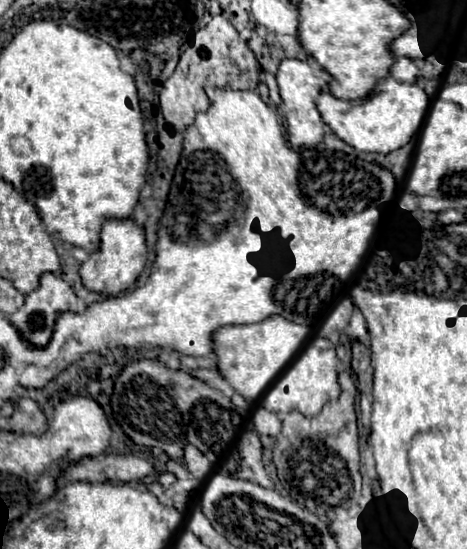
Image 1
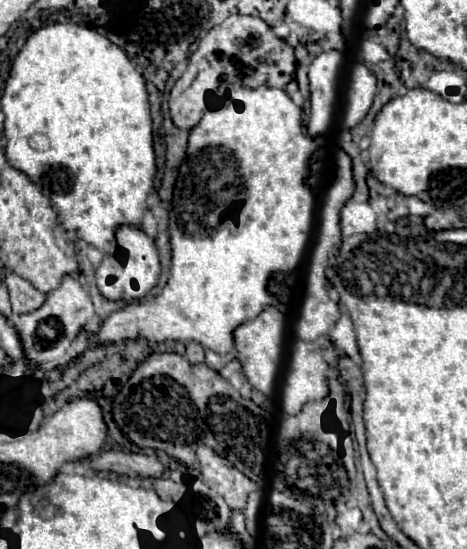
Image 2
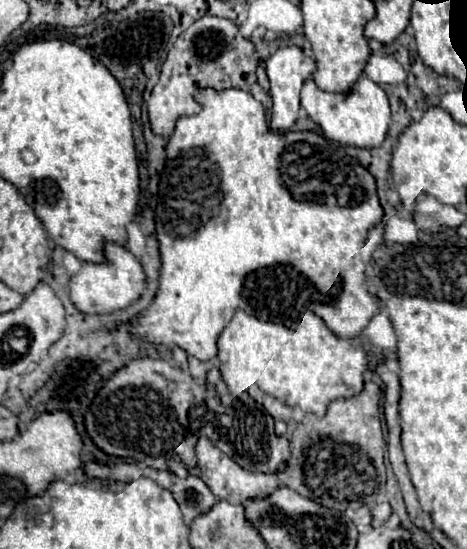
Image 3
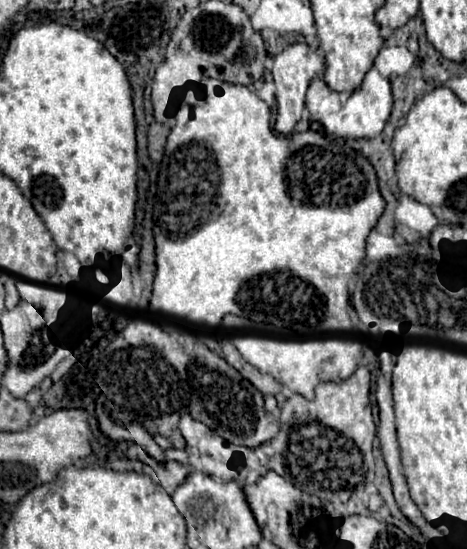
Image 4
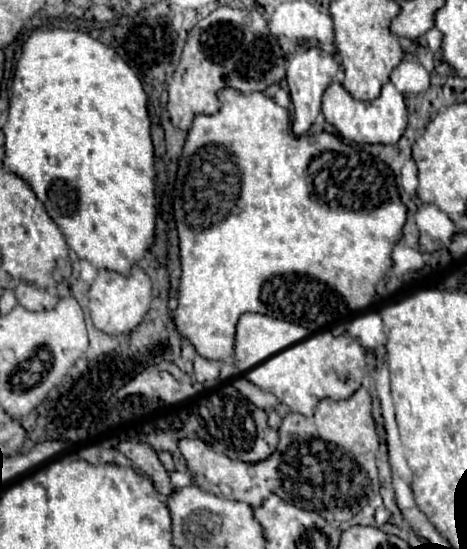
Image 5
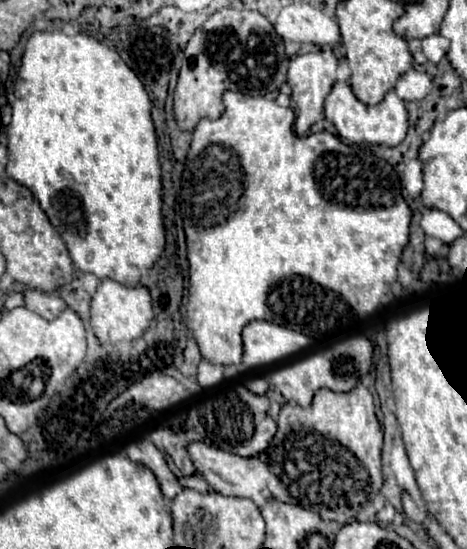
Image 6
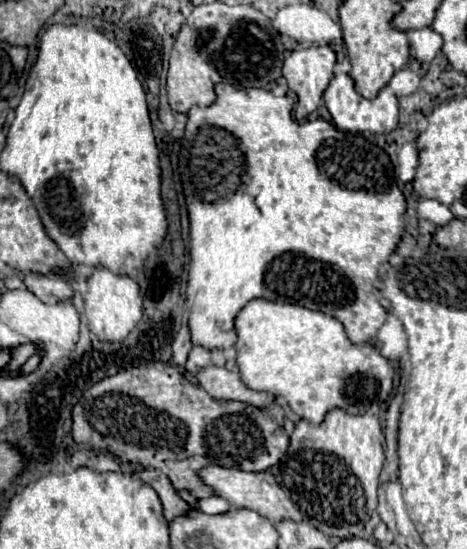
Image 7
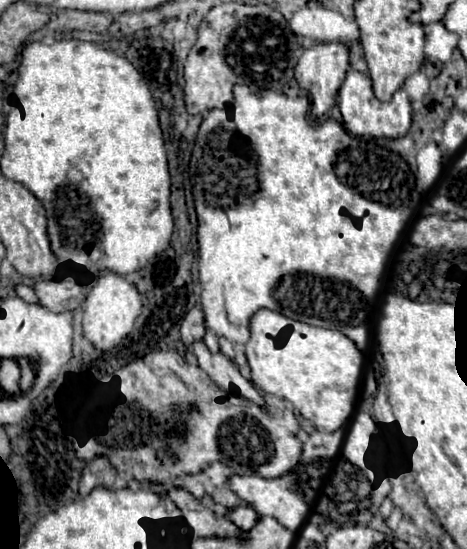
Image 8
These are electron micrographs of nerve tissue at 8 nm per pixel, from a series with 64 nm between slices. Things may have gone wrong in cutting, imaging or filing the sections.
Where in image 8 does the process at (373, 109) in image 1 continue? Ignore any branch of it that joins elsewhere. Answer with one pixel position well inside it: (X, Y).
(364, 115)

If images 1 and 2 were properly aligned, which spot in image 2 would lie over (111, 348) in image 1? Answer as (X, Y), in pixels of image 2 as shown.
(130, 348)

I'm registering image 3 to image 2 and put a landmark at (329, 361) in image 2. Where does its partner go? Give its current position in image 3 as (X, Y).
(361, 356)

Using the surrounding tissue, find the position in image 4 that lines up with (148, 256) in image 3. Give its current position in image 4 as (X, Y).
(137, 259)

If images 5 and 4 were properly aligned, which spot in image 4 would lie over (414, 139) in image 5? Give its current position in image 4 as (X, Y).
(399, 128)

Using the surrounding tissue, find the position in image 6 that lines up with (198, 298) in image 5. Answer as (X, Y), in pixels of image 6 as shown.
(200, 303)

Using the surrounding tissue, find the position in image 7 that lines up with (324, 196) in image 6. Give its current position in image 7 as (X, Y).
(320, 179)

